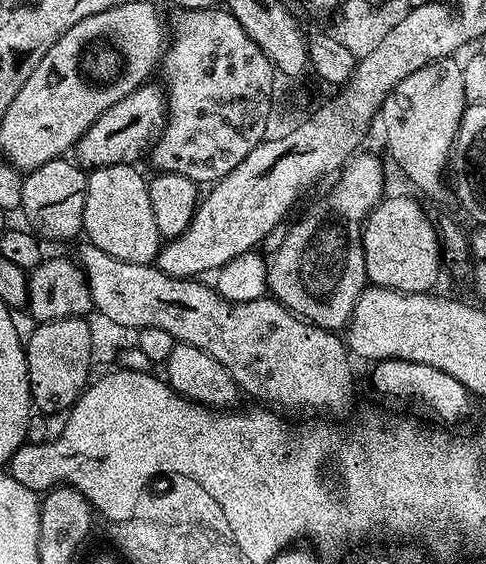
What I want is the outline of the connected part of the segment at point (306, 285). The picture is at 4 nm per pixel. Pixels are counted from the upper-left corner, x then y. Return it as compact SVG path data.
M359 152L338 171L335 183L327 198L311 206L283 236L279 249L274 251L267 268L267 285L270 293L282 302L286 310L305 322L312 322L323 330L342 331L351 320L357 300L368 285L365 256L363 255L363 224L367 215L383 201L383 166L371 154Z

